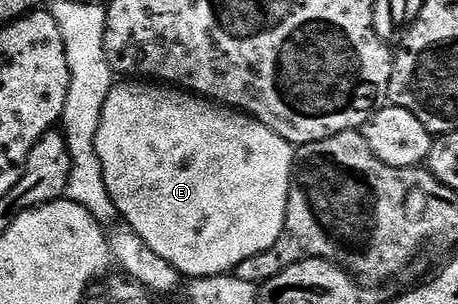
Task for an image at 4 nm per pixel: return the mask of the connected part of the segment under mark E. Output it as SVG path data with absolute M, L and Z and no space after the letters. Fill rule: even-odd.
M158 82L118 83L111 87L106 99L100 130L96 134L96 154L100 154L100 162L104 166L104 182L108 186L112 202L118 208L119 217L132 230L136 230L136 234L140 234L140 238L144 238L144 242L148 242L148 246L152 246L152 250L160 254L160 258L168 258L168 262L172 262L172 266L176 266L176 270L186 278L230 274L237 269L240 262L269 253L271 246L281 238L286 226L290 173L294 170L295 149L292 145L254 117L189 90L177 86L163 86Z

